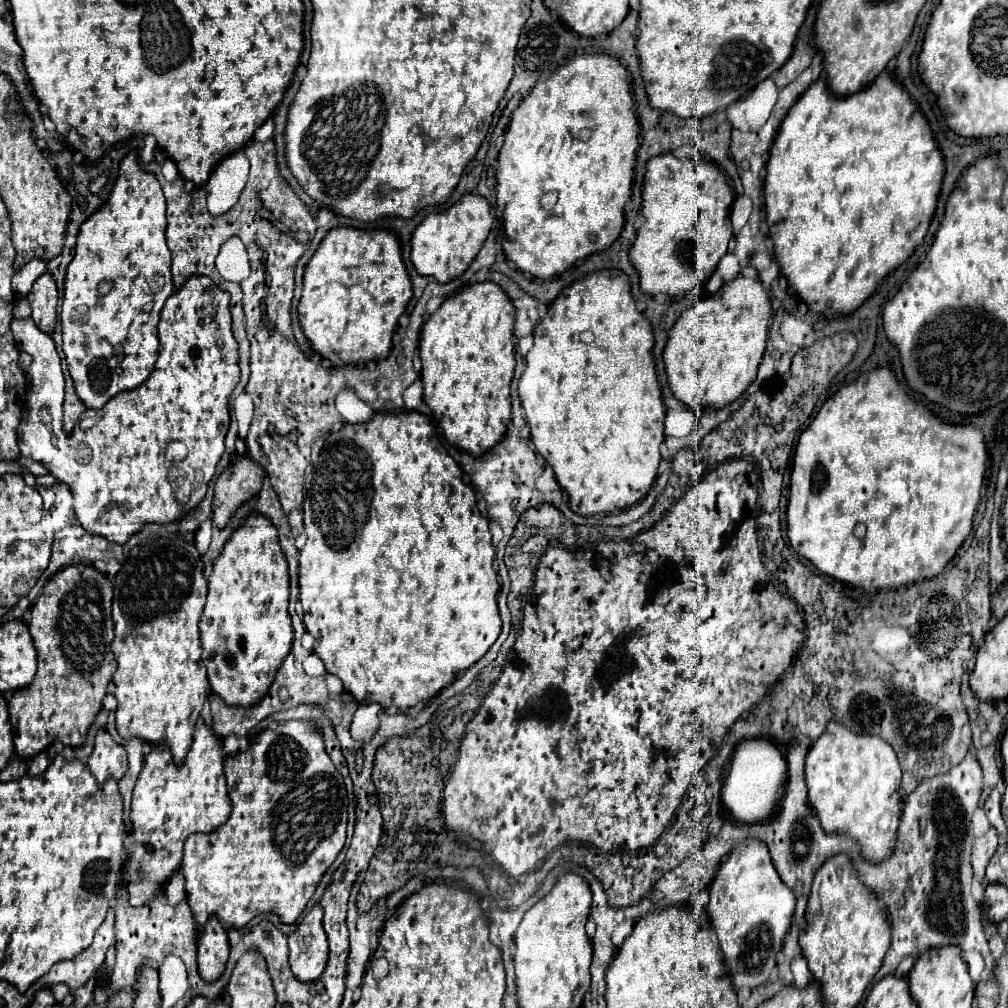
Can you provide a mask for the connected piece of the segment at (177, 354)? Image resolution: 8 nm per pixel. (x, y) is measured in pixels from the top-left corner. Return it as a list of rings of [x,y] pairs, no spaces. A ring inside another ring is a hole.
[[[190,275],[184,285],[166,299],[158,333],[160,351],[150,377],[140,387],[118,393],[102,409],[86,409],[80,415],[78,425],[72,432],[66,433],[68,441],[56,449],[56,457],[50,455],[52,451],[48,443],[20,443],[22,455],[42,461],[54,475],[56,483],[68,483],[72,491],[72,499],[58,499],[60,503],[52,503],[52,499],[48,501],[42,497],[42,519],[38,529],[42,529],[52,543],[54,533],[70,525],[72,519],[80,521],[80,525],[94,535],[102,535],[112,543],[124,543],[132,533],[140,531],[144,523],[170,523],[190,509],[196,509],[204,499],[206,487],[224,453],[224,437],[230,423],[228,399],[240,381],[238,343],[232,333],[230,317],[230,295],[220,291],[208,277]],[[172,441],[186,445],[188,455],[184,459],[170,459],[166,455]]]

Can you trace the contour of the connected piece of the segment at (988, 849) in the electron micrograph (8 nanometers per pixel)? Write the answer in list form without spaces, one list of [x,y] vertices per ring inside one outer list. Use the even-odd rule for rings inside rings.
[[[990,827],[986,831],[986,835],[982,835],[980,839],[974,841],[974,851],[972,851],[972,867],[974,867],[974,879],[980,883],[984,881],[984,869],[986,869],[986,863],[990,861],[992,853],[996,851],[1000,843],[1000,837],[998,837],[998,831],[996,827]]]

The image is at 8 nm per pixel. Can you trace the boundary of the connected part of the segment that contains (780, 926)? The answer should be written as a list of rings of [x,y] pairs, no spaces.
[[[742,839],[740,843],[736,843],[736,847],[730,851],[730,855],[722,861],[714,881],[710,883],[710,893],[712,893],[712,899],[703,909],[702,919],[704,919],[704,915],[708,919],[712,919],[716,941],[722,947],[722,953],[730,967],[736,989],[740,989],[740,987],[754,989],[754,987],[766,983],[770,979],[770,975],[774,973],[776,955],[782,949],[782,939],[792,925],[794,907],[796,907],[796,897],[794,897],[792,889],[786,887],[786,883],[780,879],[766,843],[762,839]]]

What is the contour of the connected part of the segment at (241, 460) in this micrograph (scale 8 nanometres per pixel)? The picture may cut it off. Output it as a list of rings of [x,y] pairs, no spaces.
[[[250,455],[238,457],[232,469],[224,469],[216,481],[216,495],[212,503],[214,523],[218,527],[224,527],[236,507],[260,491],[264,477],[266,473],[262,465],[250,459]]]

